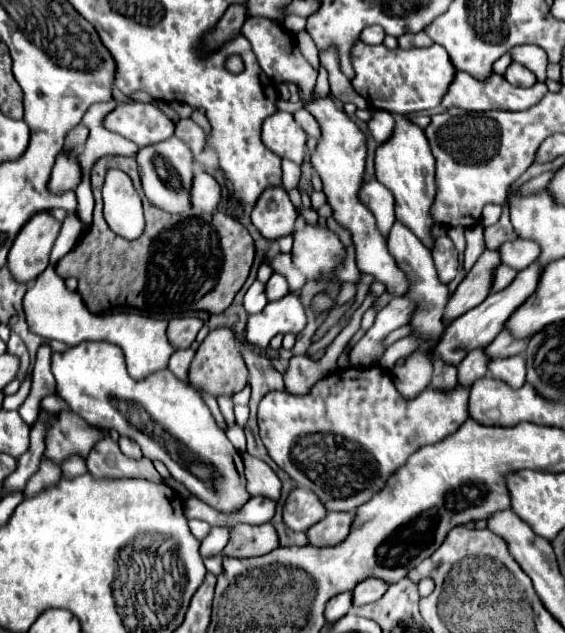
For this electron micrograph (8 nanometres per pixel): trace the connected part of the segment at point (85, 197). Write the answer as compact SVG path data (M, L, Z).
M83 177L83 183L77 187L75 192L78 201L78 217L83 224L90 225L94 211L94 197L90 184L90 178Z

